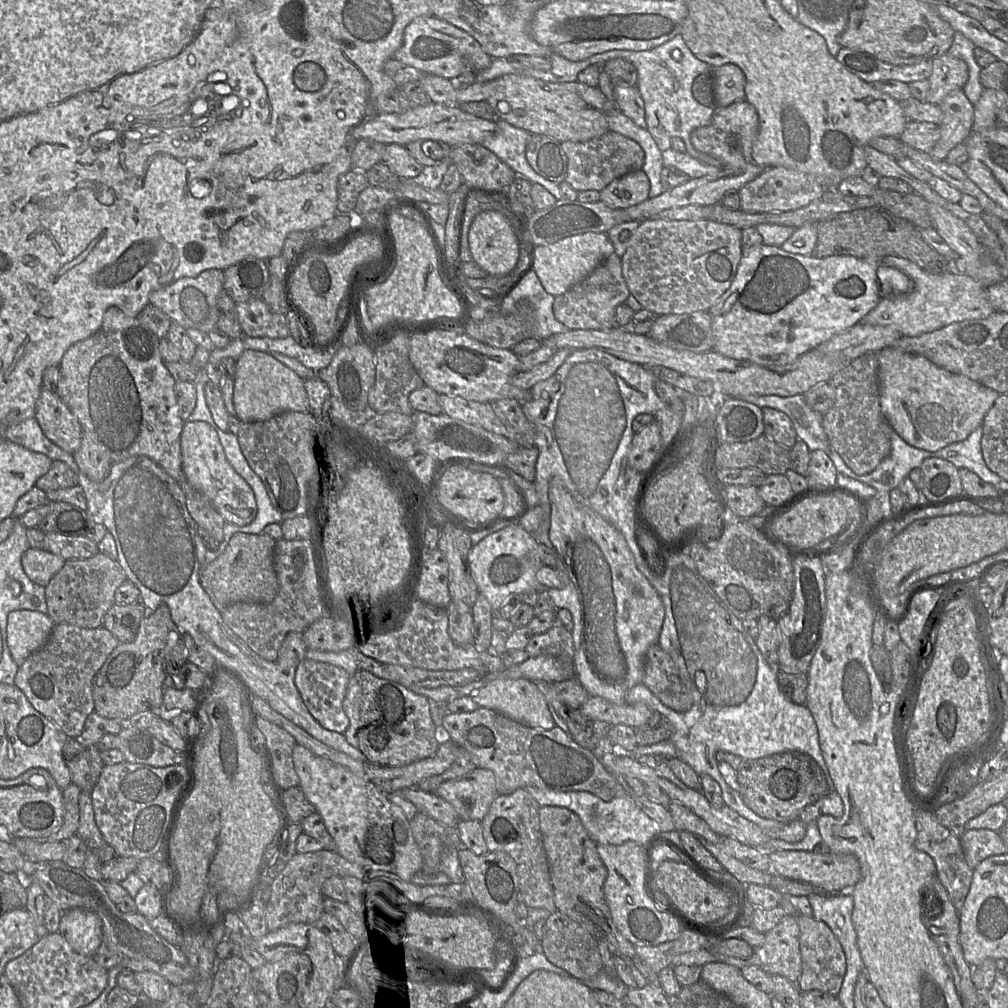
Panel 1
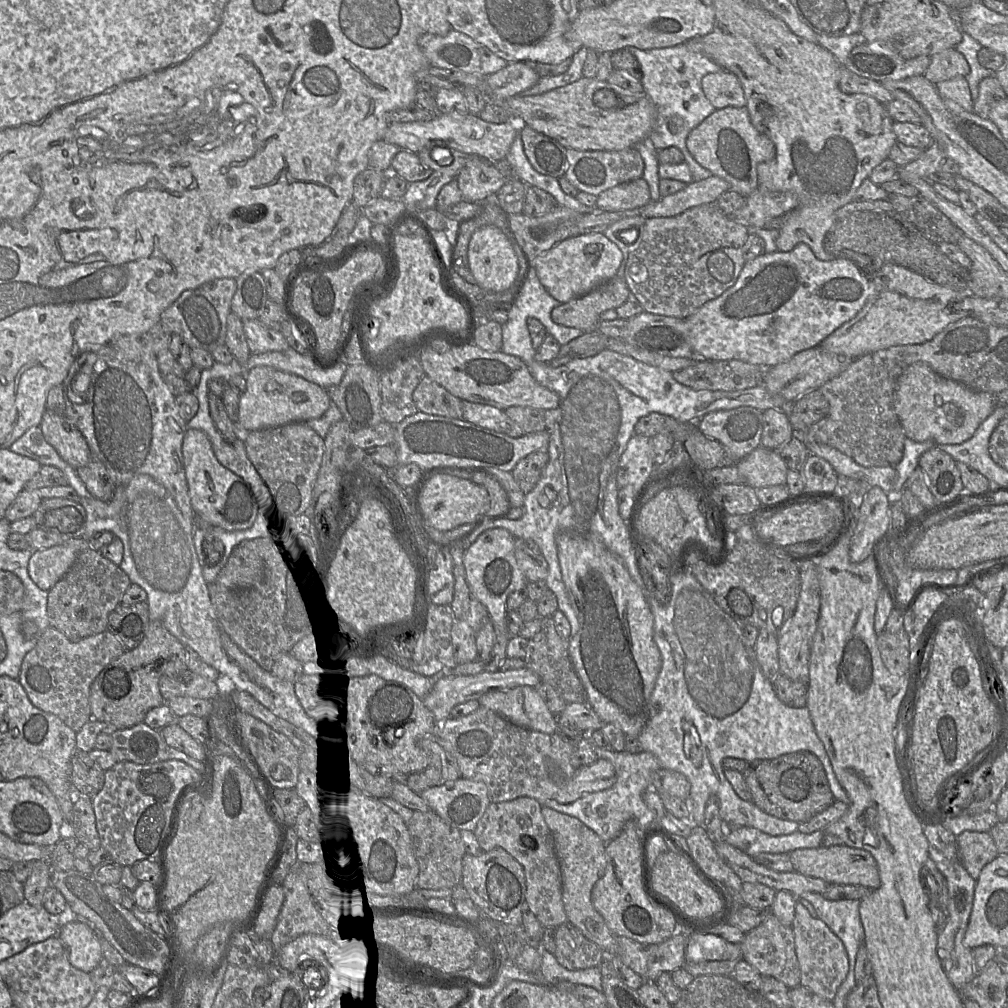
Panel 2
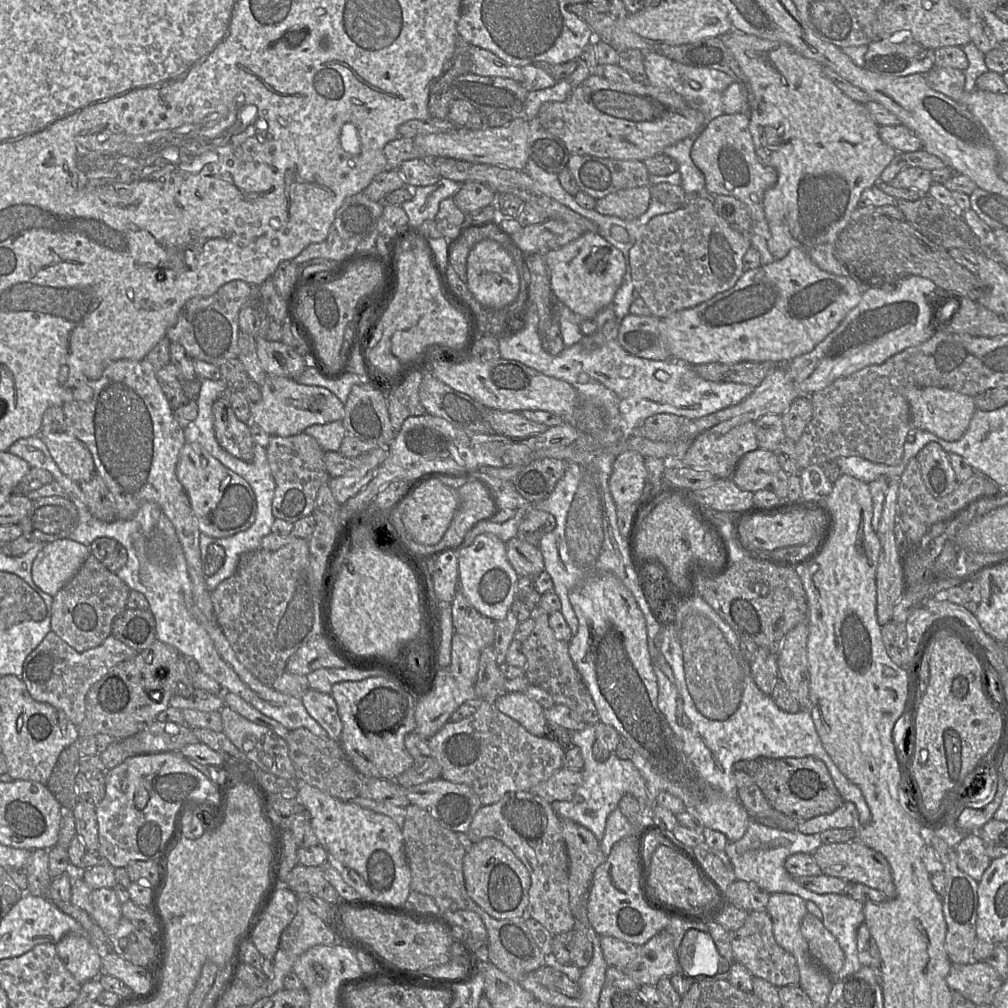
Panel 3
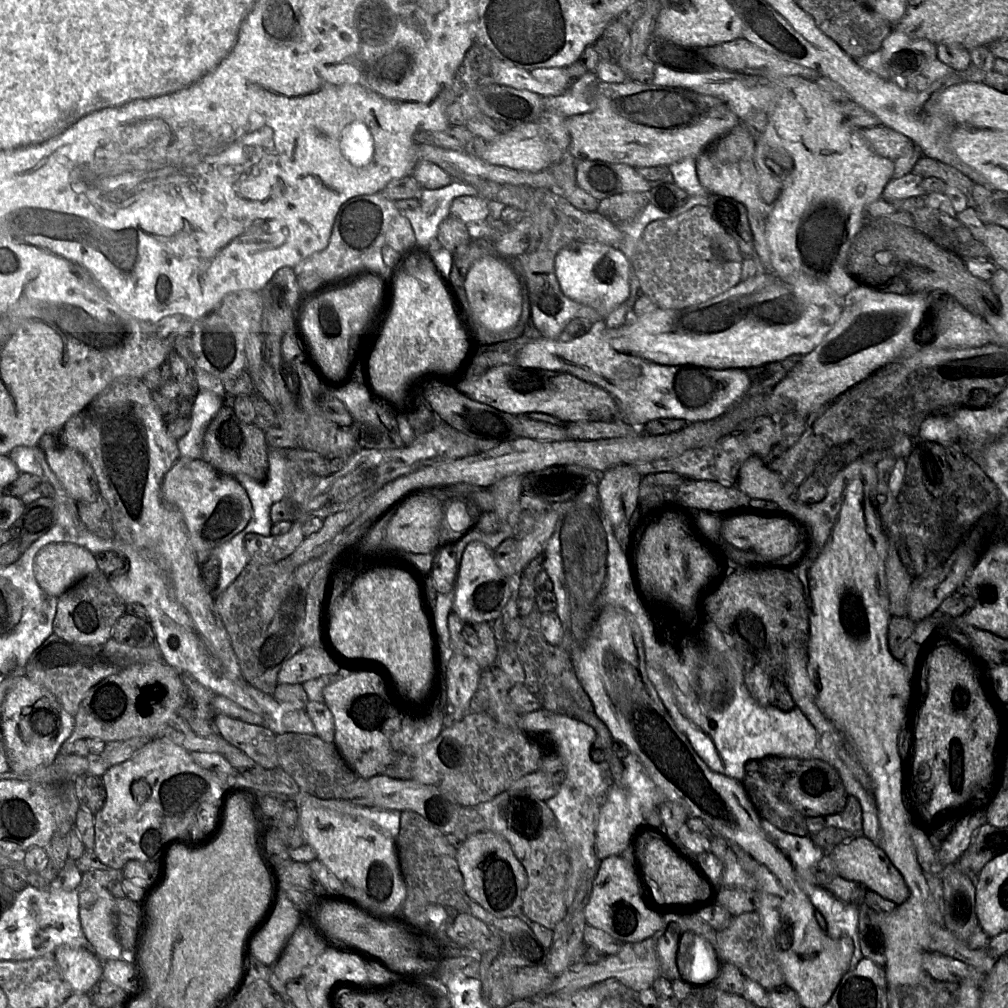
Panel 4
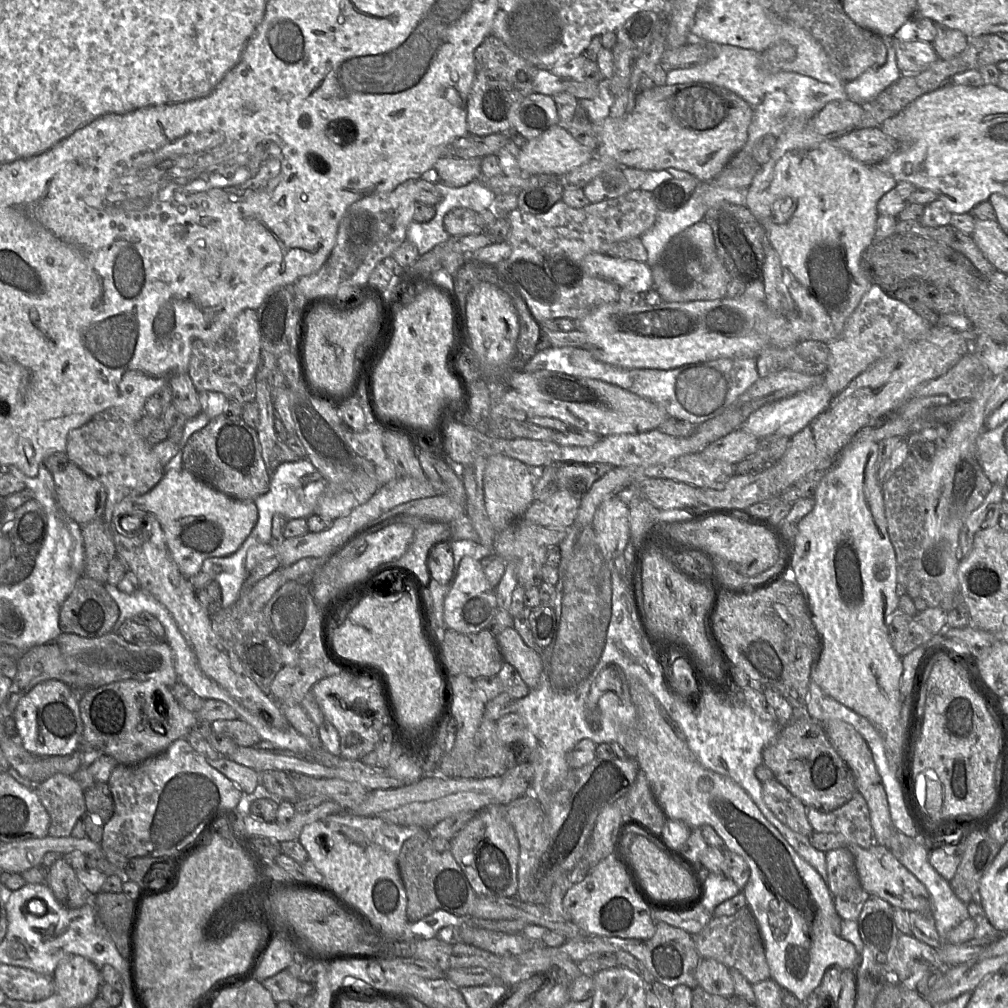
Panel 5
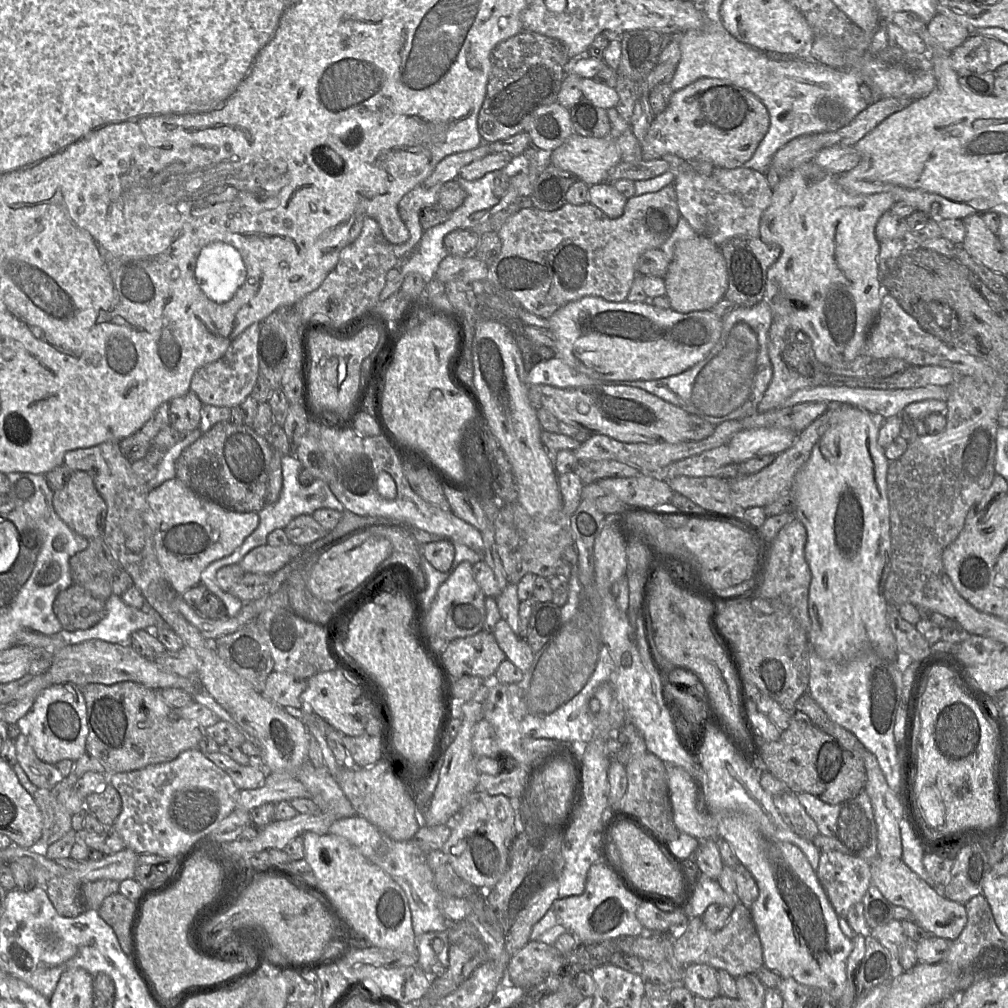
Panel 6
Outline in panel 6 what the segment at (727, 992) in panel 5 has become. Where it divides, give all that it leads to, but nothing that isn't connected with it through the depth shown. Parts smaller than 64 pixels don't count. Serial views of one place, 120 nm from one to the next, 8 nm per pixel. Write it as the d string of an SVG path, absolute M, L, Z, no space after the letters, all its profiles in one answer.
M705 964L684 967L682 985L694 996L714 999L719 995L717 970Z

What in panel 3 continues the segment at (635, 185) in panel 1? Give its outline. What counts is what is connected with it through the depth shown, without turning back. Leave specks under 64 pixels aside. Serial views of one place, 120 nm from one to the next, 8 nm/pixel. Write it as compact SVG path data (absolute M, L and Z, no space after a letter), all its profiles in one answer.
M641 186L608 194L596 200L594 209L602 215L630 221L647 210L651 199L650 187Z

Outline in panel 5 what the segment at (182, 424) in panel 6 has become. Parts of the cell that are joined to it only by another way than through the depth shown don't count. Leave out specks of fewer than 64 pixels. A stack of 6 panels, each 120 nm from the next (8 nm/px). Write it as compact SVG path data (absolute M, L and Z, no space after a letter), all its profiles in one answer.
M188 372L174 375L169 380L172 391L171 404L187 419L201 412L199 392L196 390Z

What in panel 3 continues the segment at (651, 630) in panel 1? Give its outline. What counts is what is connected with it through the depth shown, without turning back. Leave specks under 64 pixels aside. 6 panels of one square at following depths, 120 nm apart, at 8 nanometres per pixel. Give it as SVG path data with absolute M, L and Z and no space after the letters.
M604 573L595 577L592 577L581 587L577 587L572 591L570 591L569 600L578 620L577 633L571 638L571 640L568 643L569 655L593 699L593 702L596 706L596 709L599 715L600 722L615 728L616 731L620 734L620 736L625 738L630 743L634 752L639 753L650 764L651 768L657 774L667 778L672 782L678 783L688 791L688 793L691 796L691 807L693 808L686 808L685 806L685 810L687 810L690 814L698 817L703 823L704 827L722 832L728 838L728 841L737 841L740 838L742 838L751 821L751 817L748 811L742 805L742 803L738 799L738 796L727 795L719 788L715 788L714 786L712 786L700 775L695 765L685 754L683 750L682 740L678 736L676 736L676 734L672 731L665 716L663 715L663 713L660 711L658 707L658 703L657 703L658 683L657 683L656 675L651 665L650 655L648 651L646 621L633 594L622 583L622 581L618 579L614 574Z

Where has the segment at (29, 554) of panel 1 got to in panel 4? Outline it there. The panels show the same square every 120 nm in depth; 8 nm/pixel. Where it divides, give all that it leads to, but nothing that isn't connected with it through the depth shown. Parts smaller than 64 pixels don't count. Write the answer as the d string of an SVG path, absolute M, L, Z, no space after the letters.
M71 543L48 544L34 562L39 586L49 595L59 597L85 576L99 570L94 554Z

